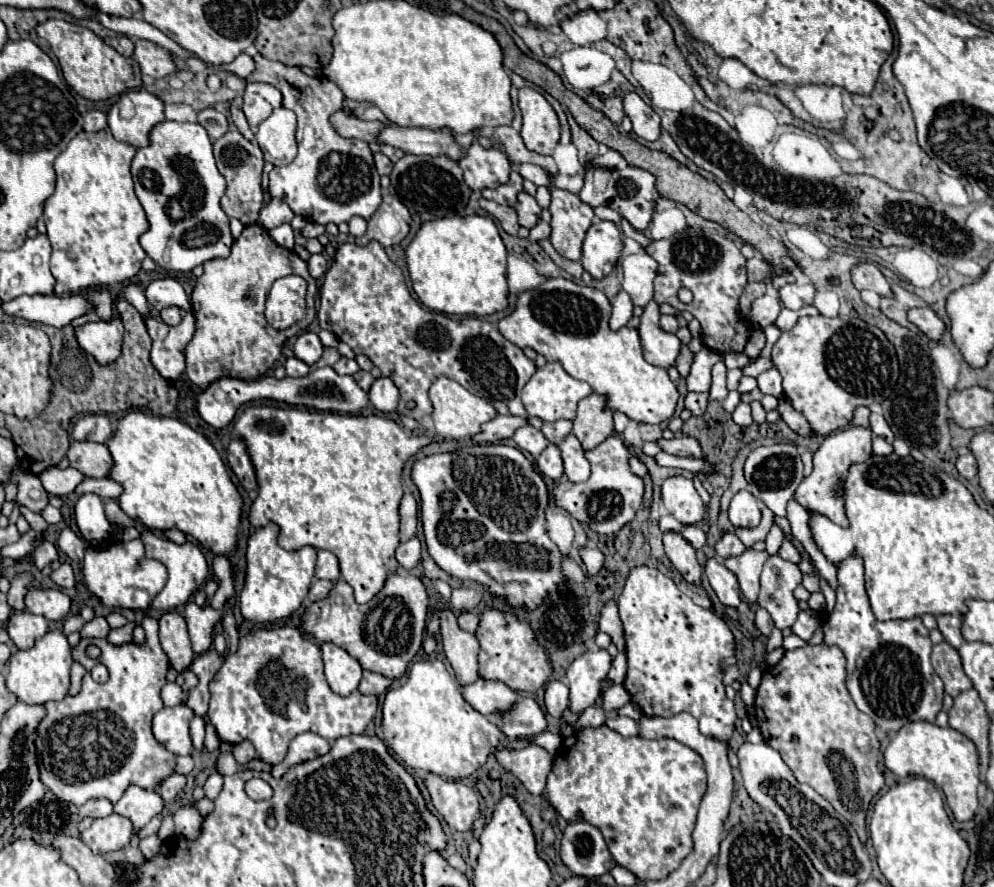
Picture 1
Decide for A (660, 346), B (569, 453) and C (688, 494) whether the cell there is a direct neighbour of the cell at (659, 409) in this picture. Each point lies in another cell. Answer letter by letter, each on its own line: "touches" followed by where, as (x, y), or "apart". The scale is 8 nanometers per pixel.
A: touches (644, 353)
B: apart
C: apart

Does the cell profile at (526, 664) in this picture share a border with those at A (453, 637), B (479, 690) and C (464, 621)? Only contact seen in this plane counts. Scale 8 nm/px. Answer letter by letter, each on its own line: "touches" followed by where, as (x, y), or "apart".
A: touches (477, 654)
B: touches (502, 682)
C: touches (478, 623)

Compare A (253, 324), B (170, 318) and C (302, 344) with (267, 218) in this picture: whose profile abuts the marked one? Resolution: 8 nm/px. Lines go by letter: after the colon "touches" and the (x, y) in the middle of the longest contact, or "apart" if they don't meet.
A: touches (263, 226)
B: apart
C: apart

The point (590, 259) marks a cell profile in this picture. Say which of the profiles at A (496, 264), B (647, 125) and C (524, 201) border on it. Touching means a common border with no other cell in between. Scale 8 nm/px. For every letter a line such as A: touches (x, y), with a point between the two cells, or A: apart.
A: apart
B: apart
C: apart

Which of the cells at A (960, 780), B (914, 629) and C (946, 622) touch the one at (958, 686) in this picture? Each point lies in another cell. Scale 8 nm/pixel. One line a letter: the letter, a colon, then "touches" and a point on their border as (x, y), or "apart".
A: apart
B: touches (935, 670)
C: touches (949, 644)

